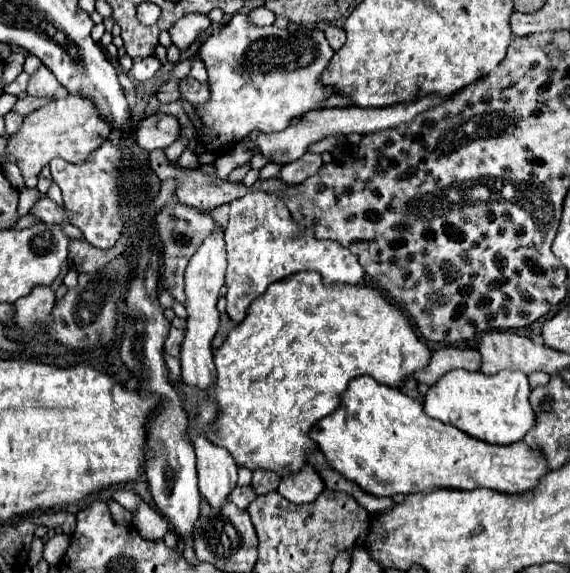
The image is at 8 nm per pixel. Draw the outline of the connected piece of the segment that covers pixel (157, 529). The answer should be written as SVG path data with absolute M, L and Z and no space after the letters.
M138 502L132 516L134 516L132 524L146 540L162 540L164 538L164 534L168 530L168 522L158 512L154 512L146 502Z

